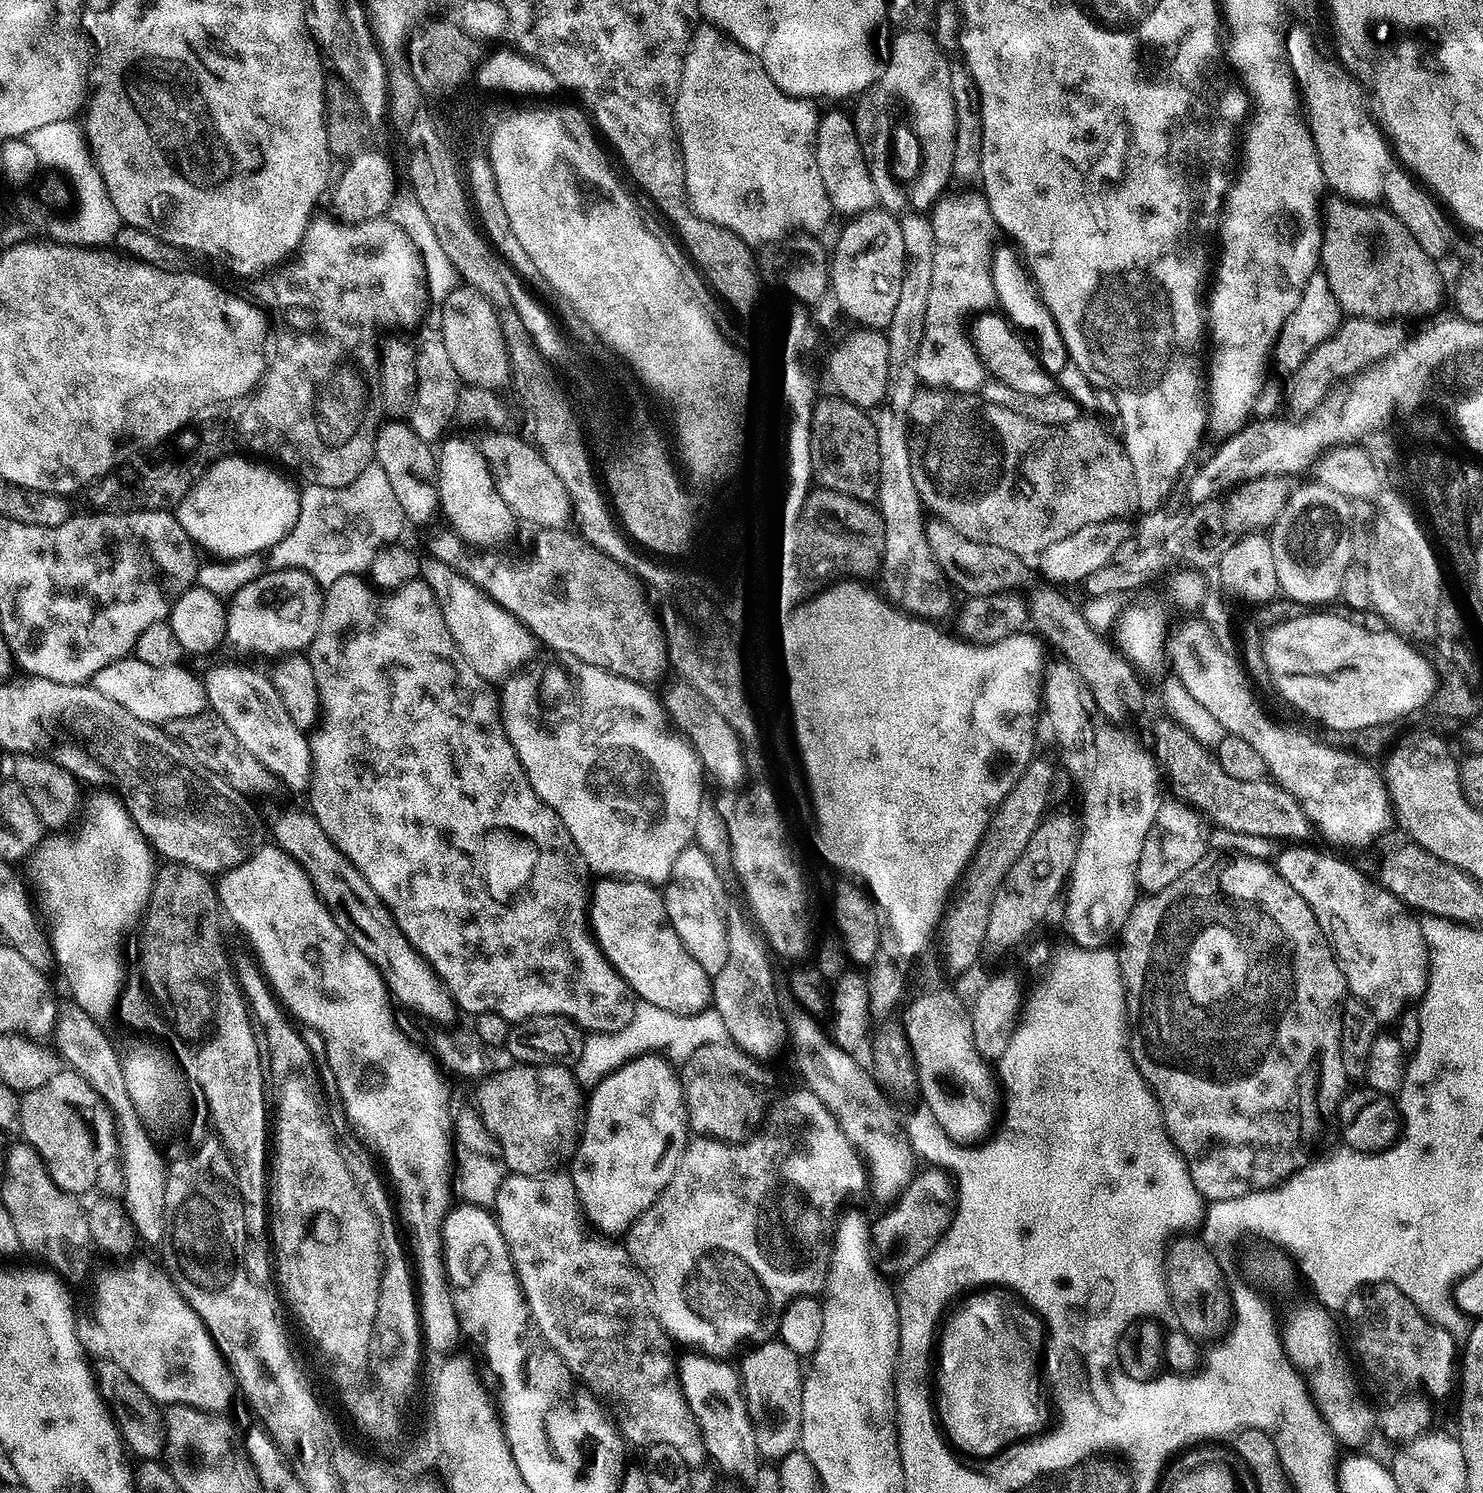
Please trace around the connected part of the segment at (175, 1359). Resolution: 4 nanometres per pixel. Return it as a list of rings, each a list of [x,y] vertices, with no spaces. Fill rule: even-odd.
[[[136,1264],[129,1272],[120,1270],[117,1279],[105,1280],[95,1287],[96,1300],[100,1305],[96,1308],[93,1320],[81,1319],[76,1325],[76,1333],[80,1345],[84,1347],[89,1357],[102,1360],[113,1360],[130,1374],[142,1390],[157,1405],[185,1404],[200,1408],[213,1414],[223,1413],[233,1392],[234,1381],[228,1370],[228,1363],[216,1348],[216,1343],[210,1338],[202,1318],[194,1314],[194,1310],[182,1298],[175,1284],[169,1278],[167,1271],[151,1272],[144,1264]]]

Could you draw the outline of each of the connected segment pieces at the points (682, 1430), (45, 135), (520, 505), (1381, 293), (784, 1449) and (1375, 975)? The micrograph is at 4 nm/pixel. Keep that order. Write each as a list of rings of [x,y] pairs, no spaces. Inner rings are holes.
[[[560,1174],[505,1175],[494,1205],[496,1223],[512,1251],[516,1275],[520,1278],[535,1327],[536,1324],[540,1327],[548,1339],[547,1345],[563,1358],[573,1377],[611,1413],[620,1435],[629,1445],[674,1446],[691,1468],[699,1469],[699,1464],[706,1460],[704,1439],[682,1394],[678,1360],[674,1352],[672,1356],[673,1341],[650,1307],[650,1293],[642,1273],[632,1263],[623,1243],[593,1230],[586,1223],[571,1175],[556,1175]]]
[[[75,119],[46,122],[46,126],[38,126],[38,130],[30,130],[26,137],[28,144],[38,154],[38,162],[45,169],[63,173],[67,180],[76,180],[80,191],[80,210],[74,222],[63,225],[59,229],[62,238],[86,240],[90,246],[108,246],[115,241],[120,232],[122,221],[118,210],[114,210],[114,202],[110,202],[110,194],[106,194],[106,182],[102,182],[100,171],[96,168],[91,153],[86,145],[82,128]]]
[[[488,430],[480,442],[478,440],[478,449],[488,464],[488,473],[492,475],[492,483],[502,496],[502,502],[506,502],[517,521],[525,520],[528,524],[536,524],[537,529],[567,525],[572,513],[572,503],[566,494],[566,488],[562,486],[562,482],[558,482],[554,470],[546,466],[539,452],[527,439],[519,435],[511,436],[506,431]]]
[[[1332,194],[1322,204],[1322,242],[1319,267],[1324,273],[1334,298],[1338,298],[1341,313],[1349,317],[1361,316],[1371,320],[1403,321],[1403,316],[1428,316],[1440,304],[1440,272],[1437,261],[1431,260],[1414,242],[1414,234],[1398,222],[1398,218],[1384,206],[1349,202]]]
[[[773,1338],[760,1343],[755,1346],[749,1347],[744,1357],[741,1358],[740,1364],[738,1363],[738,1371],[740,1374],[740,1382],[744,1386],[744,1401],[748,1403],[748,1416],[752,1420],[752,1428],[756,1432],[756,1445],[760,1451],[760,1456],[766,1458],[769,1456],[769,1461],[778,1462],[786,1454],[797,1451],[800,1442],[800,1431],[802,1430],[802,1390],[804,1389],[804,1378],[806,1375],[805,1369],[800,1369],[802,1358],[798,1354],[794,1354],[794,1350],[790,1350],[790,1346],[786,1345],[779,1338]]]
[[[1292,846],[1281,847],[1284,849],[1277,854],[1276,861],[1274,860],[1275,870],[1287,884],[1298,890],[1298,894],[1302,894],[1317,917],[1328,916],[1326,924],[1331,935],[1340,936],[1340,945],[1337,943],[1334,951],[1344,969],[1349,993],[1357,1001],[1367,1004],[1376,1013],[1377,1021],[1395,1021],[1411,1005],[1408,1003],[1411,1000],[1419,1001],[1428,988],[1430,953],[1428,944],[1424,941],[1423,923],[1413,915],[1408,905],[1387,892],[1371,875],[1363,876],[1354,865],[1347,864],[1328,852],[1319,852],[1316,848],[1288,847]]]

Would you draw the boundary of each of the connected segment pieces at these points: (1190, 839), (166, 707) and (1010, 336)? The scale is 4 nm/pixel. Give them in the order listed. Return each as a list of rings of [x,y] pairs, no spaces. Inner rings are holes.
[[[1168,798],[1158,810],[1158,819],[1136,871],[1136,883],[1139,891],[1164,892],[1175,880],[1180,880],[1204,856],[1208,844],[1204,841],[1204,824],[1199,812],[1189,808],[1183,800]]]
[[[135,658],[115,660],[92,677],[91,687],[98,689],[106,698],[118,702],[134,718],[157,726],[166,726],[174,718],[199,716],[209,707],[205,681],[194,673],[187,672],[184,666],[149,666]]]
[[[988,310],[983,314],[977,315],[975,317],[976,325],[971,325],[970,335],[972,337],[972,342],[976,346],[976,352],[980,355],[981,360],[984,362],[984,366],[989,377],[995,378],[1000,381],[1001,384],[1010,386],[1010,390],[1018,390],[1018,394],[1023,396],[1051,396],[1057,391],[1057,382],[1054,376],[1047,372],[1046,369],[1040,364],[1040,359],[1037,353],[1031,348],[1028,349],[1024,345],[1025,337],[1021,335],[1019,331],[1012,324],[1009,323],[1003,315],[997,314],[995,316],[995,311]]]

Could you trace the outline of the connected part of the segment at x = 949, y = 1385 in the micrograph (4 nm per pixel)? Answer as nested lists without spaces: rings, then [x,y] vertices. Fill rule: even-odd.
[[[980,1290],[969,1295],[968,1298],[969,1300],[956,1313],[953,1311],[947,1317],[942,1328],[942,1335],[938,1340],[938,1371],[934,1376],[934,1388],[938,1393],[938,1423],[945,1437],[950,1441],[951,1447],[957,1453],[963,1454],[965,1457],[967,1457],[966,1455],[992,1456],[995,1452],[1002,1451],[1003,1448],[1011,1449],[1017,1442],[1027,1441],[1045,1431],[1044,1423],[1048,1420],[1048,1412],[1050,1416],[1050,1404],[1046,1399],[1045,1385],[1042,1383],[1042,1337],[1045,1335],[1046,1328],[1041,1317],[1034,1314],[1033,1309],[1027,1303],[1017,1299],[1011,1291]]]

